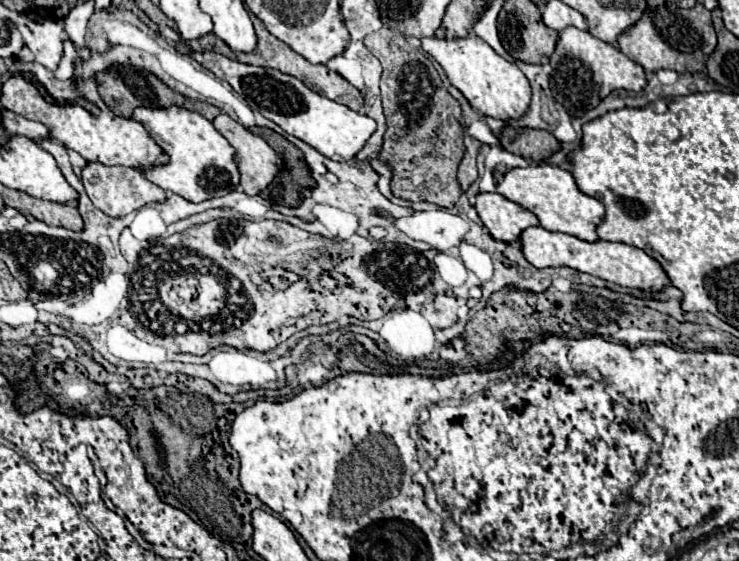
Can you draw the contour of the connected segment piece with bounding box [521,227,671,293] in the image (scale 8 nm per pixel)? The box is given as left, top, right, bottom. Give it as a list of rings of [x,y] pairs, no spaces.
[[[529,227],[527,231],[523,231],[521,243],[523,243],[525,259],[535,267],[571,267],[579,273],[589,273],[593,277],[601,277],[615,285],[641,289],[647,293],[657,293],[671,283],[667,273],[663,271],[663,267],[653,257],[649,257],[645,251],[641,251],[637,247],[629,247],[625,243],[611,243],[611,241],[587,243],[573,235],[553,233],[543,227]]]

